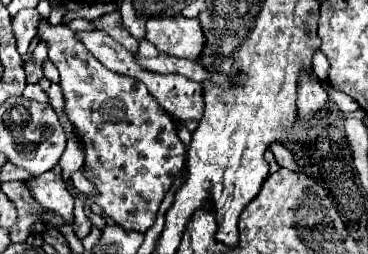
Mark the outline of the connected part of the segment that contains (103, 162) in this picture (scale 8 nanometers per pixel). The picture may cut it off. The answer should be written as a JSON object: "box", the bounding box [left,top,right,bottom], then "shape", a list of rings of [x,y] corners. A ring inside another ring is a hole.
{"box":[38,18,186,232],"shape":[[[46,18],[40,20],[38,38],[48,46],[48,58],[60,72],[60,88],[66,98],[68,120],[76,128],[76,136],[84,150],[84,176],[94,184],[96,194],[92,202],[98,204],[104,214],[116,220],[122,228],[134,232],[146,232],[156,222],[158,206],[172,186],[172,180],[182,170],[186,162],[186,146],[180,142],[174,122],[170,116],[160,110],[160,104],[150,96],[146,86],[126,74],[116,74],[102,66],[76,38],[74,32],[62,24],[50,24]]]}

